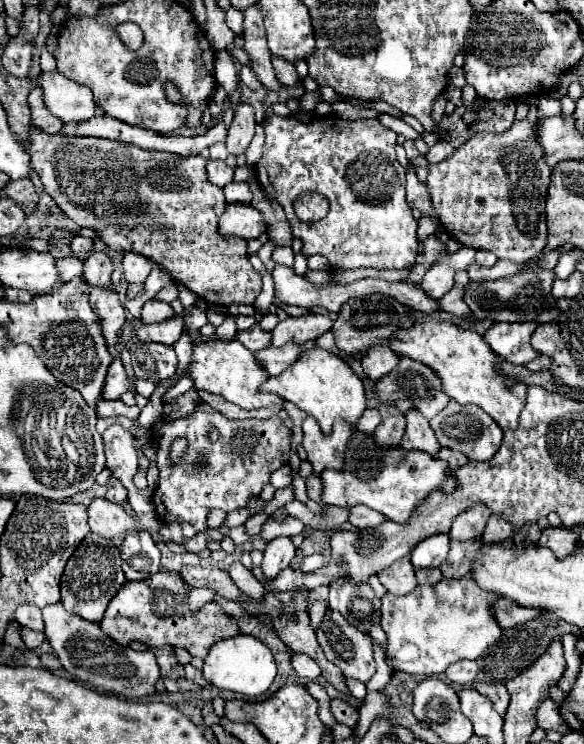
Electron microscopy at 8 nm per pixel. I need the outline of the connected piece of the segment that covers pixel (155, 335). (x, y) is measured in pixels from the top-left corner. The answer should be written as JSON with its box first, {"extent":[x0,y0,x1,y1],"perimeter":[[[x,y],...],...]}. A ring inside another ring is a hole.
{"extent":[136,316,184,344],"perimeter":[[[182,316],[166,320],[162,324],[144,324],[136,330],[138,340],[142,342],[162,342],[162,344],[174,344],[184,330]]]}

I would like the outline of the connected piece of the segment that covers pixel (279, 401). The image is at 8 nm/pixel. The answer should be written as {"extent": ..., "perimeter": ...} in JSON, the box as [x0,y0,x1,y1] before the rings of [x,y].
{"extent":[190,340,284,410],"perimeter":[[[204,340],[198,346],[194,346],[194,356],[190,362],[190,376],[194,380],[196,390],[208,390],[214,394],[224,396],[226,400],[238,404],[240,408],[252,410],[262,406],[278,406],[284,408],[284,398],[278,398],[276,394],[262,392],[260,386],[270,378],[266,368],[256,360],[256,356],[246,350],[238,340]]]}

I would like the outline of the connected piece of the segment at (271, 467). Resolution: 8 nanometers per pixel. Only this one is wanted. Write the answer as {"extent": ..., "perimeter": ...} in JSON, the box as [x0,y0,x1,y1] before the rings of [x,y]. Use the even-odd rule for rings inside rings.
{"extent":[152,402,292,532],"perimeter":[[[200,402],[196,410],[184,418],[162,418],[152,426],[152,434],[156,444],[156,466],[160,468],[158,488],[152,496],[156,516],[160,522],[188,522],[198,532],[206,530],[206,516],[210,508],[230,512],[244,508],[250,496],[260,494],[268,484],[270,474],[288,464],[292,440],[292,432],[278,416],[270,420],[228,420],[206,402]],[[210,426],[214,426],[220,434],[216,442],[208,440]],[[174,436],[186,436],[188,452],[180,464],[168,466],[166,450]]]}

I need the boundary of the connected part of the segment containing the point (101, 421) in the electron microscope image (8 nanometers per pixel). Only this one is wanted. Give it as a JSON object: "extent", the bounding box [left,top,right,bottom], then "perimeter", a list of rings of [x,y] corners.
{"extent":[96,418,134,434],"perimeter":[[[98,418],[98,422],[96,422],[96,428],[98,428],[98,432],[102,434],[110,424],[121,423],[124,426],[127,424],[127,430],[129,431],[134,424],[134,420],[130,420],[128,418]]]}

